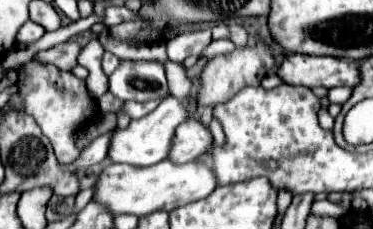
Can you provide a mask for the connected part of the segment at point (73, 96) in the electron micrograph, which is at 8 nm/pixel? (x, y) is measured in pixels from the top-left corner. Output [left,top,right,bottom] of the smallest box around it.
[17,58,101,164]

